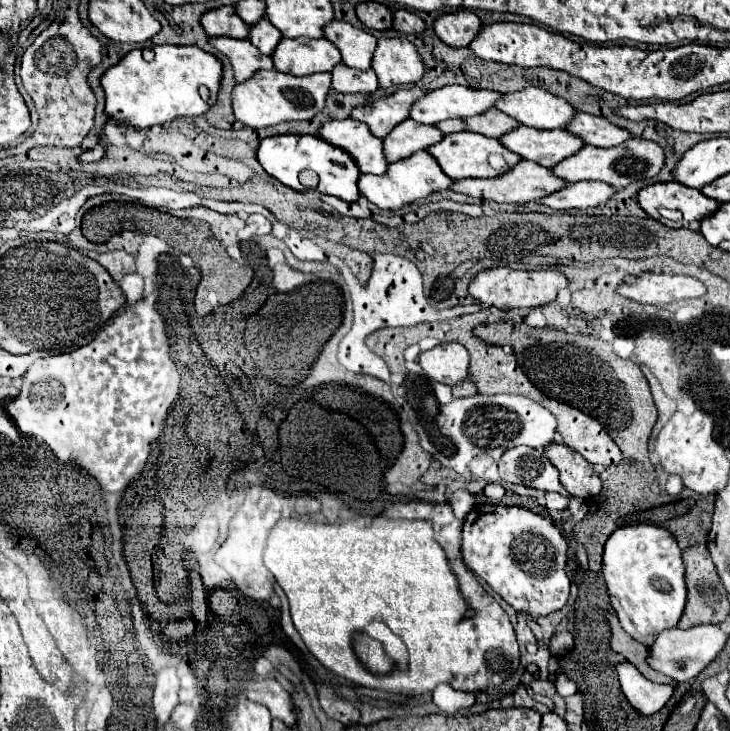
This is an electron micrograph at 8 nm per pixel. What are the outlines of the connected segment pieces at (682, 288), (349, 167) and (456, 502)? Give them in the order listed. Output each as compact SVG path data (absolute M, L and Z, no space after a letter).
M643 273L635 277L635 283L625 283L619 287L619 293L627 299L649 303L649 305L667 305L681 299L693 299L705 295L705 285L695 277L685 275L655 275Z
M315 135L267 137L267 139L263 139L263 143L259 143L257 157L259 157L259 163L263 165L263 169L269 175L273 175L283 185L293 187L297 191L303 191L303 185L299 183L297 175L303 169L311 169L311 171L315 171L319 175L319 185L317 185L319 193L335 195L335 197L339 197L339 199L343 199L347 203L353 203L353 201L357 201L361 197L361 191L357 187L361 171L359 171L357 163L351 159L351 155L347 151L323 141L323 137L315 137Z
M465 489L455 491L453 497L449 499L449 505L453 507L457 519L463 519L463 517L475 507L475 503L477 503L477 501L475 501L475 495L469 493L469 491L465 491Z

